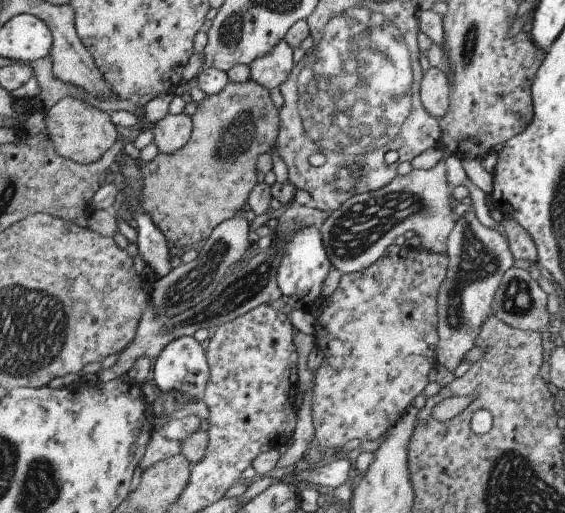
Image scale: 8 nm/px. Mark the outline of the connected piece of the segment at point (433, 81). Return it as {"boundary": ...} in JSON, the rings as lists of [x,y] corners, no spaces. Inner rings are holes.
{"boundary":[[[440,66],[424,73],[420,85],[420,100],[425,111],[437,121],[441,120],[450,106],[450,85]]]}

